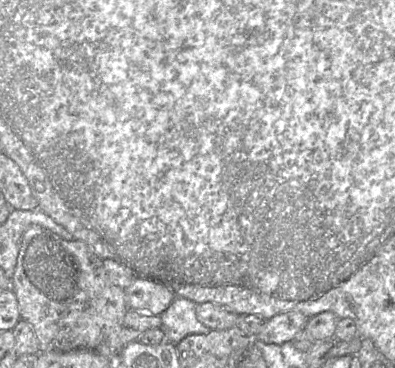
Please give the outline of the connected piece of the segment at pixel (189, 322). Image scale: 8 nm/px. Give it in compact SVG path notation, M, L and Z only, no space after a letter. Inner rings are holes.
M175 297L170 306L160 315L160 329L165 334L165 342L178 345L191 334L208 334L211 329L202 324L196 316L196 303L182 297Z

